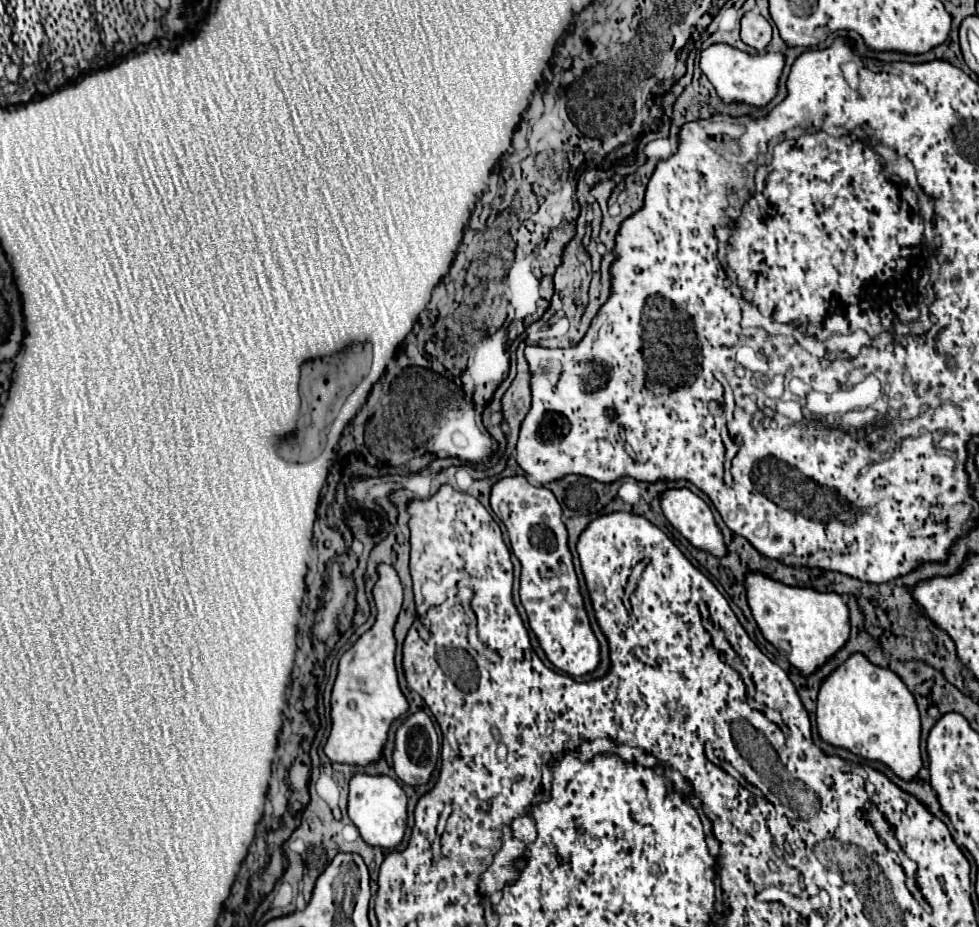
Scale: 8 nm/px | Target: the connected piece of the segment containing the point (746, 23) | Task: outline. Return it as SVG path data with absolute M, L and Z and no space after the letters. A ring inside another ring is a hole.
M748 11L740 21L740 37L748 47L762 51L772 39L772 27L760 13Z

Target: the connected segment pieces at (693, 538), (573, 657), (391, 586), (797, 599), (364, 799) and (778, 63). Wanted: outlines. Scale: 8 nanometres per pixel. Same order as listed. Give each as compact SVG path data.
M664 489L660 493L660 507L672 527L678 529L694 547L710 551L716 557L726 553L722 533L716 527L710 507L690 489Z
M512 475L492 485L490 507L506 525L512 553L522 565L520 601L526 609L528 625L546 657L556 669L562 669L568 675L578 677L594 671L600 659L600 647L578 591L578 579L574 573L572 555L568 551L568 533L562 523L560 503L546 487L536 487L522 475Z
M380 563L376 567L376 573L378 581L372 589L372 597L376 603L376 621L372 629L360 635L360 639L340 657L338 675L330 697L332 729L326 739L324 753L328 755L328 759L338 763L368 765L380 759L390 723L408 709L406 697L398 687L398 675L394 667L396 641L392 633L392 627L402 607L402 583L392 565Z
M750 571L744 579L750 611L762 635L804 675L830 659L850 635L850 609L840 593L822 593L808 587L784 585L770 575Z
M354 773L348 793L348 817L358 827L362 839L368 845L394 849L402 841L406 829L406 793L388 775Z
M714 43L700 53L700 69L716 87L720 99L726 103L742 101L748 105L766 105L776 95L778 77L782 73L784 59L778 59L778 53L768 53L766 57L752 57L748 67L748 53L728 45L728 43Z

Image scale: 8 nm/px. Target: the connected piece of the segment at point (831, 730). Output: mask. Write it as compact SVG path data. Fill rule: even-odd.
M852 653L822 681L816 723L826 743L882 761L902 779L912 779L922 767L920 713L914 695L894 671L870 663L862 653Z

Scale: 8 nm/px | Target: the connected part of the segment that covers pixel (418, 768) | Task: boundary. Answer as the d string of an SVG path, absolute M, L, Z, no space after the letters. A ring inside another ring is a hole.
M416 711L410 717L406 717L404 723L396 729L396 737L394 737L392 761L394 761L396 775L408 785L422 785L428 781L430 773L438 765L438 757L440 757L440 743L432 719L424 711Z

